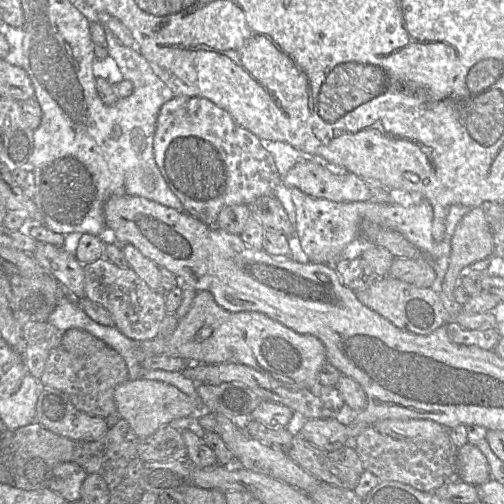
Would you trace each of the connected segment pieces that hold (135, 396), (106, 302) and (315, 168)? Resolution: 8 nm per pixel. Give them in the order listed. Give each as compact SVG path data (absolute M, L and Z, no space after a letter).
M145 377L128 379L118 385L114 391L114 399L120 417L130 424L140 440L150 437L159 428L169 425L174 420L207 412L201 408L200 403L173 384Z
M105 257L84 265L84 274L85 296L106 308L114 317L115 326L126 337L138 341L145 341L158 336L161 322L167 314L166 294L150 289L149 286L140 279L130 267L124 269L120 268Z
M298 162L282 183L314 198L333 202L370 202L371 199L367 181L353 173L335 174L326 165L316 162Z

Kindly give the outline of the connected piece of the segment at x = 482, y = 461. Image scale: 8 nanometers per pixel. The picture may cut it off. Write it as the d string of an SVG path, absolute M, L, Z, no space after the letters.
M466 443L459 448L457 460L459 480L479 486L491 478L488 461L476 445Z

